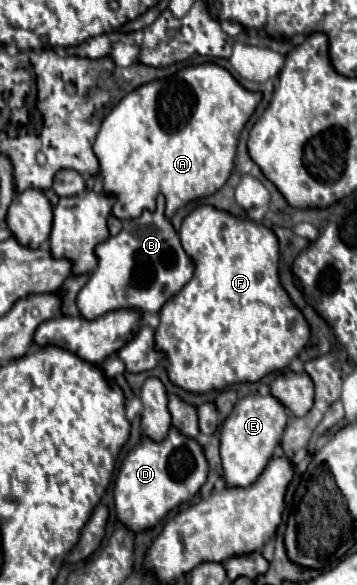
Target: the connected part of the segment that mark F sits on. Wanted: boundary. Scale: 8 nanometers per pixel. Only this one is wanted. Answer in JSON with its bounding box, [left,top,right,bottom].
[155,206,309,394]

